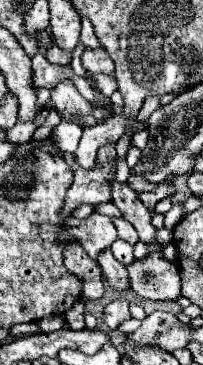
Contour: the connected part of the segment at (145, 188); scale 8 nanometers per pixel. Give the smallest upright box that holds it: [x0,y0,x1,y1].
[128,172,158,192]

